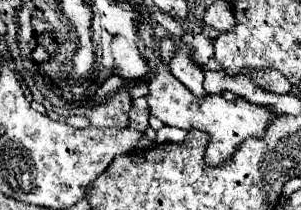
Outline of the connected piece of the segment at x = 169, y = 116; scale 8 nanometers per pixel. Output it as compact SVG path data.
M156 59L158 75L150 77L150 93L148 93L148 103L150 103L150 113L164 121L170 127L178 129L200 129L210 135L210 141L218 147L224 147L224 159L232 155L234 147L240 145L244 139L250 137L264 137L266 125L272 121L274 113L270 107L254 105L248 103L244 97L236 97L234 101L226 101L222 95L206 95L206 97L194 97L164 65L160 59Z

